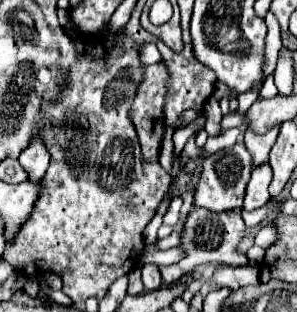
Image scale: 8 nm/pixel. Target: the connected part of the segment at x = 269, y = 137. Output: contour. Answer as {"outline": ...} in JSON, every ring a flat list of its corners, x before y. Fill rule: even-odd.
{"outline":[[277,128,265,132,265,134,255,134,253,130,245,130,245,148,251,152,253,156,253,166,263,166,269,162,269,150,271,146,275,144,275,138,277,138]]}

